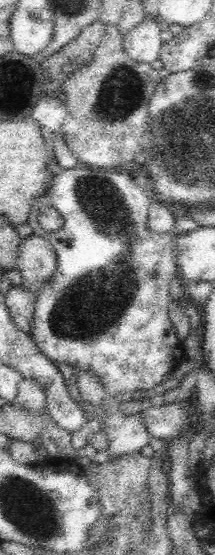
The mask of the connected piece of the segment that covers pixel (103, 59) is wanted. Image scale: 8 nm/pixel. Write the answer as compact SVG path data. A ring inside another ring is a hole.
M107 25L105 36L100 47L96 49L92 58L79 68L74 70L74 77L70 77L62 87L58 95L67 109L66 118L61 132L70 147L72 153L77 157L79 165L88 168L118 169L122 165L136 163L135 157L141 152L141 141L149 123L148 104L160 83L157 65L140 63L127 57L123 49L123 39L114 25Z

